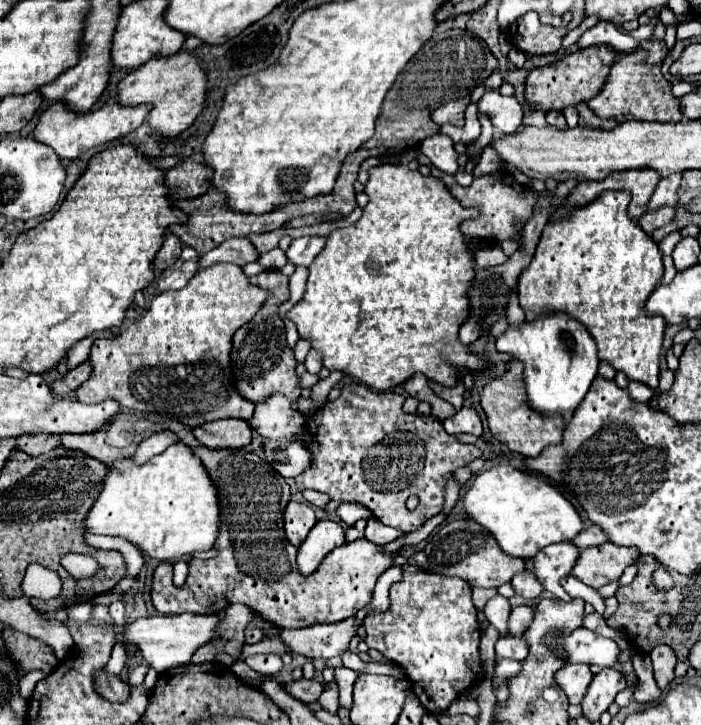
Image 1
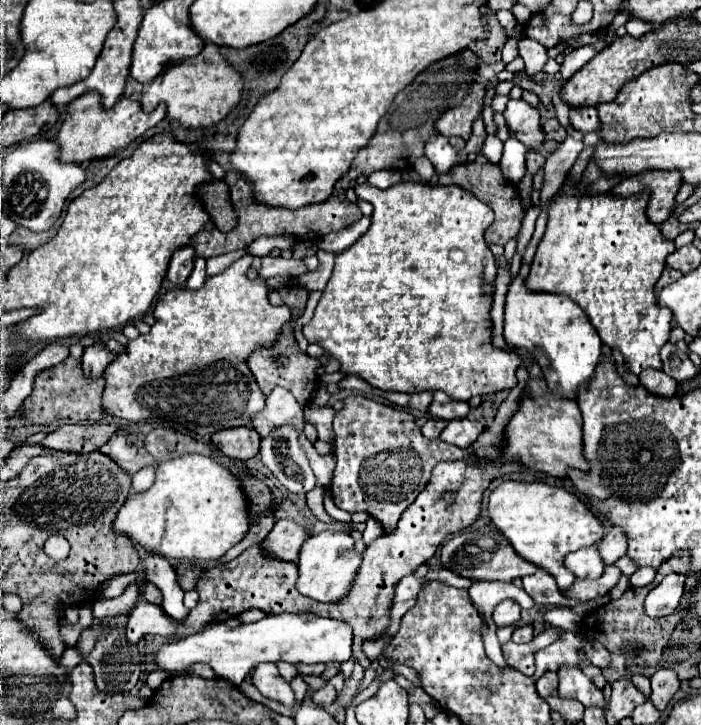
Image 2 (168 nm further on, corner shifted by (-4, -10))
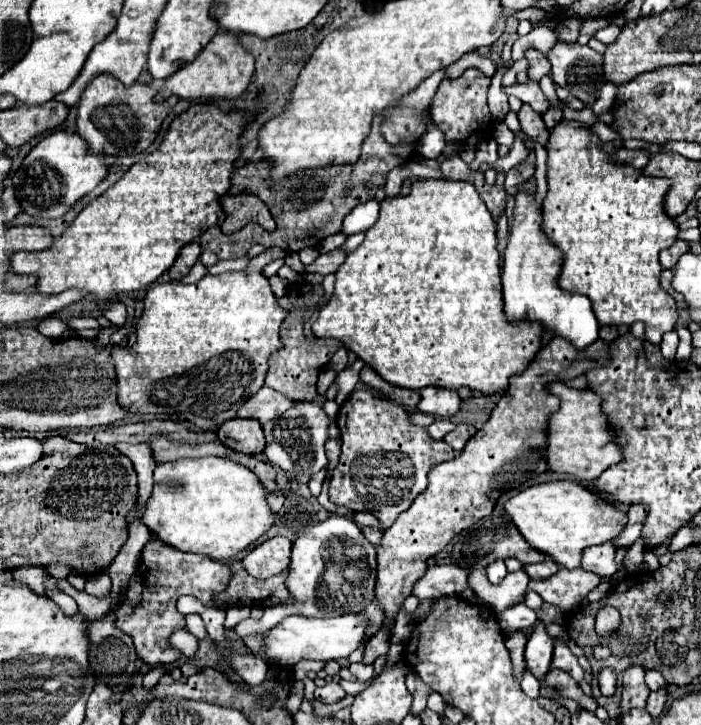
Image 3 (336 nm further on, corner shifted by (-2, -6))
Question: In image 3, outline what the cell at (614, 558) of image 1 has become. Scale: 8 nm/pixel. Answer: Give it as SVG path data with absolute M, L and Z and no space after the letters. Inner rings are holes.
M560 569L556 575L544 581L530 581L528 589L536 591L546 603L570 611L574 605L582 603L592 589L600 585L600 577L584 569Z

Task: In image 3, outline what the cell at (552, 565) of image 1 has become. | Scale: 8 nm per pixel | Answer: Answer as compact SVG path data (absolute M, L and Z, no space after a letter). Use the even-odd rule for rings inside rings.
M612 541L586 547L586 551L582 551L582 569L592 571L596 575L614 575L616 573L614 553L616 547Z

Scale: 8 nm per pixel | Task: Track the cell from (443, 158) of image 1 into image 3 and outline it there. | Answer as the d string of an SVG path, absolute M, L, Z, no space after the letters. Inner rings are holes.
M430 125L430 129L426 131L426 135L418 141L418 151L430 159L430 157L440 157L442 155L442 149L446 145L446 139L442 135L442 131L434 125Z

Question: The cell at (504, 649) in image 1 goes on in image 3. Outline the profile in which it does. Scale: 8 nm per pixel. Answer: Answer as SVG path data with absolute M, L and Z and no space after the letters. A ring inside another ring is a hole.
M524 669L524 675L522 675L522 691L526 691L526 695L530 697L538 697L538 691L540 691L540 681L528 671Z

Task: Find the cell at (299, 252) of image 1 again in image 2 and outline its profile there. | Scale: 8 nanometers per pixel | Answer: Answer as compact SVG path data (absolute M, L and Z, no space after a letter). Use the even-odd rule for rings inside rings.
M362 217L360 221L356 221L352 227L346 227L346 229L340 229L336 233L330 233L330 235L324 235L324 239L318 243L320 249L324 251L332 251L332 253L342 253L346 251L350 245L354 245L370 227L370 217Z

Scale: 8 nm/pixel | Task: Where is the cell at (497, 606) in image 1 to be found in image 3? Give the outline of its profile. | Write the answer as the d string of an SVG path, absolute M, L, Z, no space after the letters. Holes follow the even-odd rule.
M524 569L516 571L516 573L508 573L504 577L502 583L492 585L486 577L484 571L472 571L468 575L468 583L474 589L474 593L494 611L494 613L502 613L508 607L516 605L522 601L526 589L528 589L528 575L524 573Z

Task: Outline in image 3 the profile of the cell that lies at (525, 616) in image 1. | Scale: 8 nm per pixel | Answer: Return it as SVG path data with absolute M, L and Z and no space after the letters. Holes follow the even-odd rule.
M514 631L510 635L506 635L506 649L510 651L510 657L512 657L512 665L514 665L514 671L516 671L516 679L520 681L522 677L522 671L524 671L524 649L526 649L526 643L528 643L528 637L522 633L522 631Z

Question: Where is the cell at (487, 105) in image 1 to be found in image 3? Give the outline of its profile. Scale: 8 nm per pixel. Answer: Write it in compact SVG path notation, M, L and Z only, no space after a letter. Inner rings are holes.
M522 105L522 109L518 111L518 121L520 121L520 127L522 131L536 143L540 145L546 145L548 143L548 137L550 137L550 131L546 129L546 125L542 123L542 115L536 113L530 105Z

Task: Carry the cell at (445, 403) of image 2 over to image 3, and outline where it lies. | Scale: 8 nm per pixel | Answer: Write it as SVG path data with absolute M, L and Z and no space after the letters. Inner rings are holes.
M426 387L420 391L422 399L418 403L418 411L434 415L434 417L452 417L458 413L462 399L454 389L442 389L442 387Z

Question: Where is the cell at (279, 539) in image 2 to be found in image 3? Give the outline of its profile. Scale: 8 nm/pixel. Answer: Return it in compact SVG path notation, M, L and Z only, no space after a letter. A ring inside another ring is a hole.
M276 535L272 539L266 539L264 543L256 545L242 559L242 565L252 577L268 579L288 567L290 551L292 551L292 541L288 537Z

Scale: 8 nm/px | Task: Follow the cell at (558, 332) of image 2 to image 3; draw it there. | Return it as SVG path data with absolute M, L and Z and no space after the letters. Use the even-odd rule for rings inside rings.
M520 191L516 195L514 225L510 229L508 247L504 251L504 313L510 323L518 321L538 321L544 329L552 331L556 337L566 339L574 349L582 351L598 339L598 321L594 317L590 299L578 293L568 293L558 287L556 279L560 275L562 253L546 241L540 229L542 213L534 203L534 195Z

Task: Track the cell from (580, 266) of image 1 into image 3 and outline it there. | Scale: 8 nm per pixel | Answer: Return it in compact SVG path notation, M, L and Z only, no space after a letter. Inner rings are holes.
M562 121L552 133L550 133L550 141L546 145L548 149L548 195L544 199L544 209L542 209L542 231L546 233L546 237L562 251L564 259L562 259L562 271L560 271L560 277L558 277L558 285L560 289L564 291L570 291L570 293L580 293L580 295L586 295L590 301L592 301L592 311L600 323L600 327L608 327L608 325L614 325L614 327L620 327L620 325L632 325L636 321L642 321L646 325L646 341L652 343L652 345L660 345L662 341L662 335L666 331L672 331L674 329L674 323L678 319L678 311L676 311L676 301L660 287L660 271L662 271L662 265L658 261L658 253L662 249L668 249L676 239L678 239L678 225L674 223L674 219L670 219L662 207L664 203L664 195L670 187L670 179L660 179L660 177L644 177L638 169L630 167L630 165L616 165L612 163L612 159L600 149L600 139L582 123L578 121Z

